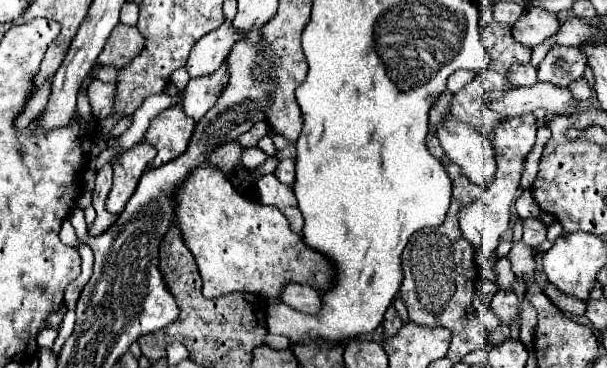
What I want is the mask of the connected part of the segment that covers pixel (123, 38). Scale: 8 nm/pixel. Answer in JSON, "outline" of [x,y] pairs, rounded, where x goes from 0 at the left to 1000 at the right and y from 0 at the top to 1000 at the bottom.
{"outline":[[[196,63],[183,101],[176,106],[176,122],[170,133],[170,144],[163,149],[163,171],[166,177],[186,177],[189,188],[203,188],[209,182],[219,155],[226,144],[232,144],[239,128],[232,90],[226,84],[226,73],[213,73]]]}

